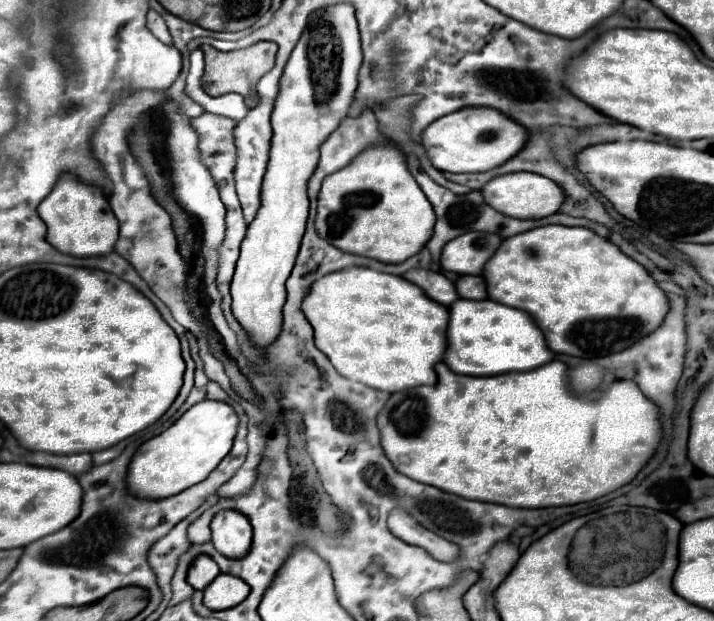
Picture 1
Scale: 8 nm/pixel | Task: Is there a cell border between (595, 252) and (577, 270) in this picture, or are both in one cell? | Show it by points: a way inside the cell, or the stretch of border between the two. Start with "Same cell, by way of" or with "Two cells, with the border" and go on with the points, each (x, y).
Same cell, by way of (586, 261)

